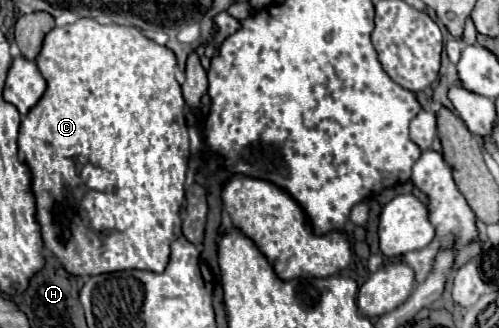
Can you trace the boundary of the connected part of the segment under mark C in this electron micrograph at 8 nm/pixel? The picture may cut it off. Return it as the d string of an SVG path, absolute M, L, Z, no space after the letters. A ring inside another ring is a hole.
M80 19L72 25L54 27L42 45L40 55L36 57L36 65L46 79L48 87L42 99L36 103L34 109L22 119L18 147L20 155L28 163L32 171L32 191L36 197L36 221L42 231L44 247L62 263L62 267L74 277L86 275L100 275L100 273L114 273L124 269L148 269L162 273L168 257L170 257L170 243L182 233L180 221L180 205L184 201L184 181L188 171L188 157L190 157L190 139L184 119L184 97L182 89L176 81L176 57L168 47L162 47L148 39L140 29L128 25L100 25L94 19Z

